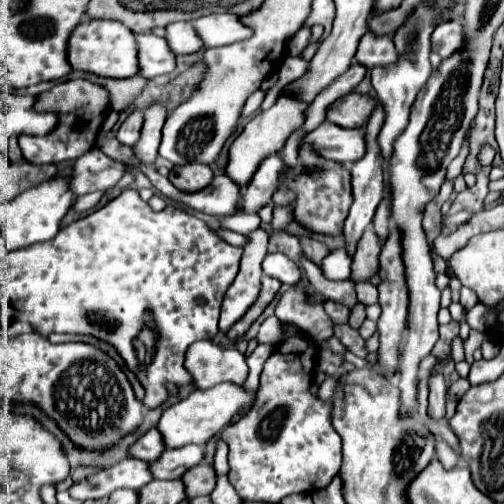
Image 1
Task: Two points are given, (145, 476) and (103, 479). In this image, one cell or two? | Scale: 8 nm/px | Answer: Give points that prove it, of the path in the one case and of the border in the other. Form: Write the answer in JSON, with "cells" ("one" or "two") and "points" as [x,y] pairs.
{"cells":"one","points":[[104,481]]}

